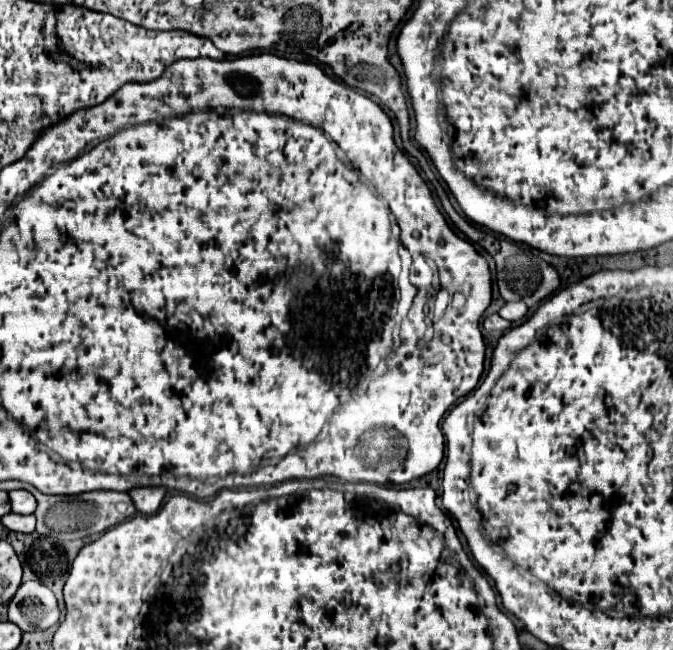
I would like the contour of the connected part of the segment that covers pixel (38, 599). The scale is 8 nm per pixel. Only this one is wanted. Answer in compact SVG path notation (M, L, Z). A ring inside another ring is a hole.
M24 582L10 600L8 620L22 632L54 626L60 620L60 608L54 592L40 582Z

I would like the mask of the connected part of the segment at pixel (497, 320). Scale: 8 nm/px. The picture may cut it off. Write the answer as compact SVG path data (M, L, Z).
M492 314L492 316L488 316L488 318L484 320L484 328L486 328L486 330L504 332L504 330L508 330L508 328L510 328L510 322L508 322L508 320L504 320L500 314Z

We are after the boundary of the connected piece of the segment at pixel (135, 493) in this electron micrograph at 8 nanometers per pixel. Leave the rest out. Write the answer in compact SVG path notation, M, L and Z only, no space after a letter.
M148 486L148 488L132 488L130 496L142 514L152 514L162 506L168 488L164 486Z

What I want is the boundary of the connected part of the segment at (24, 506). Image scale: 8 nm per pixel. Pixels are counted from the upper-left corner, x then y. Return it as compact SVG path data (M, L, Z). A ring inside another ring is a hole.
M26 490L10 492L10 500L12 500L12 512L16 514L34 514L36 510L36 498Z

